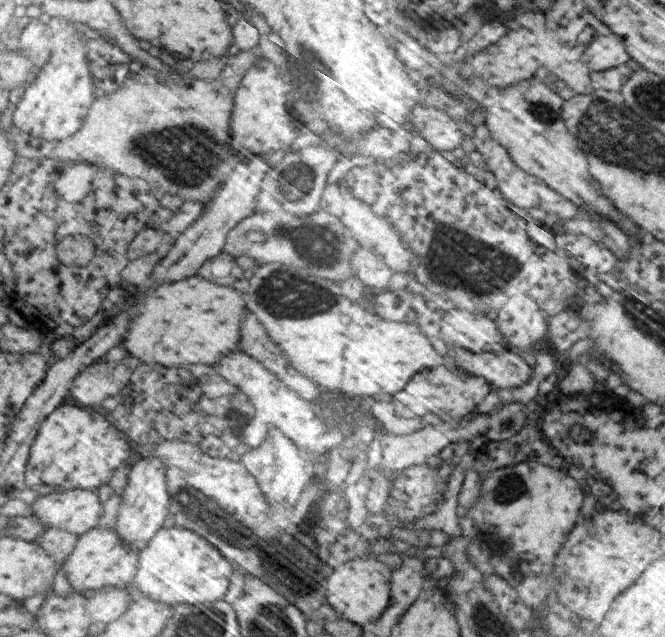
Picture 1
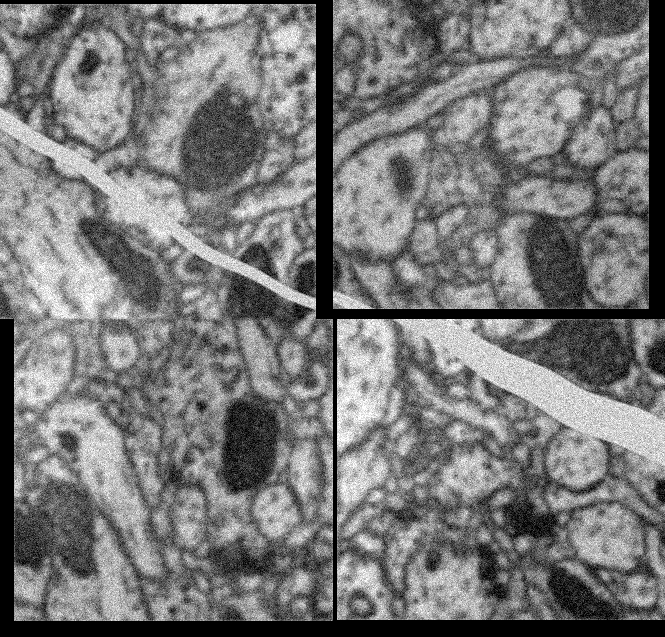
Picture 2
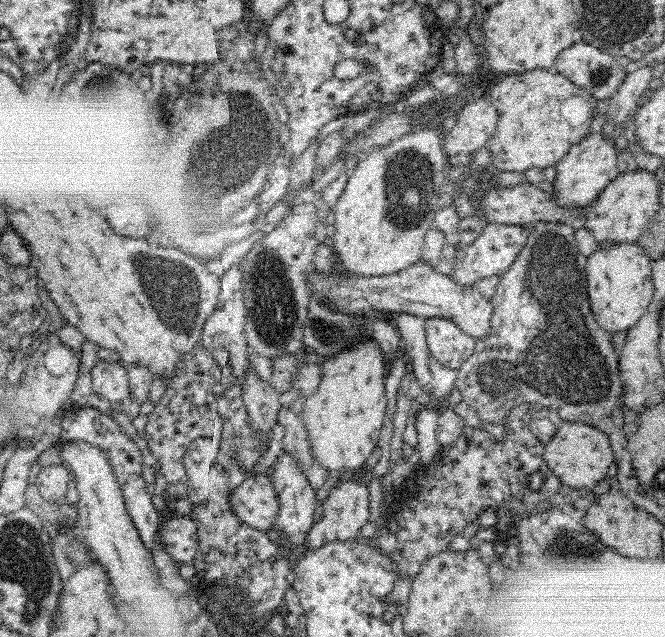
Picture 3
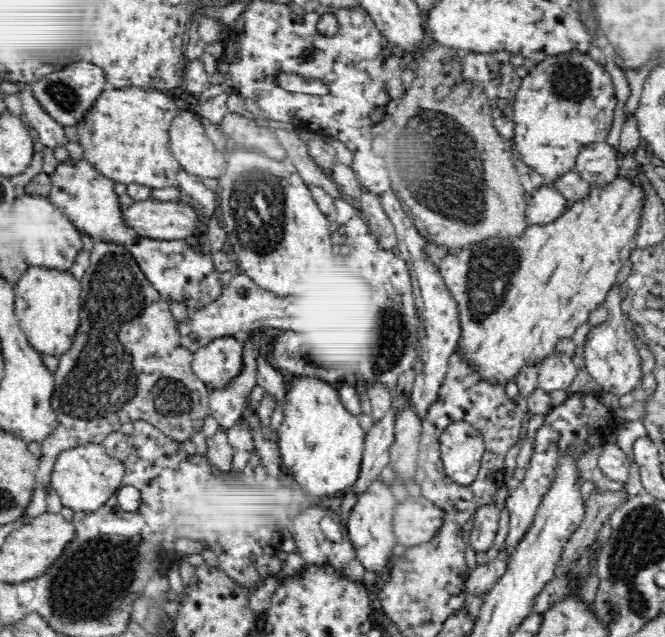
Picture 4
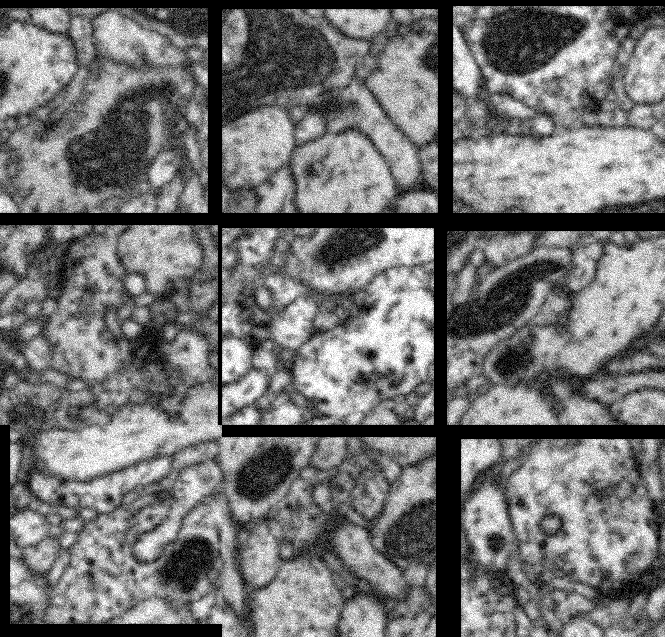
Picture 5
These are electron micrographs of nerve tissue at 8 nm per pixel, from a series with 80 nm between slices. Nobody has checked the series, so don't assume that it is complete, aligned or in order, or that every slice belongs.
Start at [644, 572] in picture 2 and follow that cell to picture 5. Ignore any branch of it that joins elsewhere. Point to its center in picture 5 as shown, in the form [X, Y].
[82, 335]

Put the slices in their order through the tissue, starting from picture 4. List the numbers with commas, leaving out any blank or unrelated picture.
4, 3, 5, 2, 1

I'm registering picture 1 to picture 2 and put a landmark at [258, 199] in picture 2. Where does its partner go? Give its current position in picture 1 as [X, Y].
[230, 212]

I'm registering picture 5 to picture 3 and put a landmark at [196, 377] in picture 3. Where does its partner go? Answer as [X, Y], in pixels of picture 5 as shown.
[82, 592]

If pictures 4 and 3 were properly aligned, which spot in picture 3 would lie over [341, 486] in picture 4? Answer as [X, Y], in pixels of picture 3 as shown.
[323, 470]

